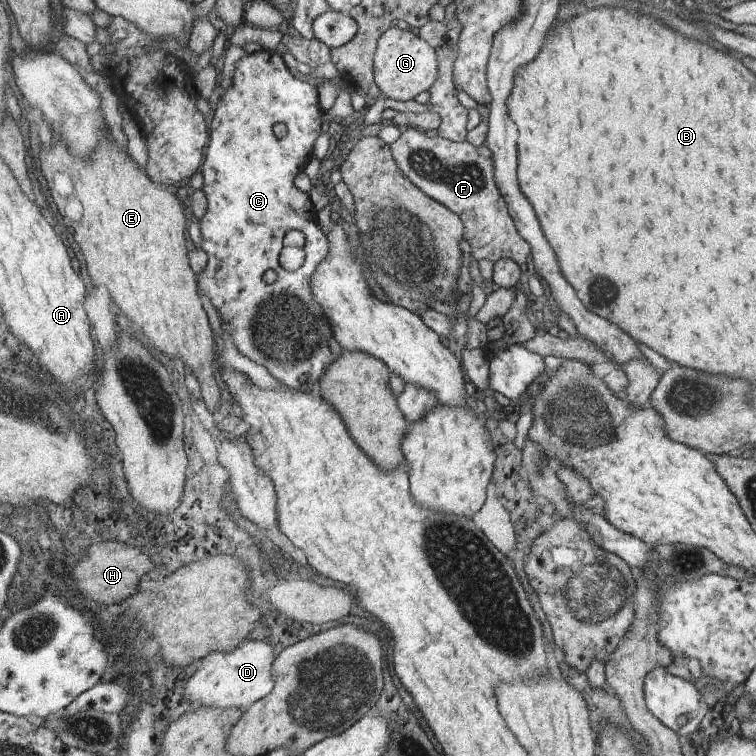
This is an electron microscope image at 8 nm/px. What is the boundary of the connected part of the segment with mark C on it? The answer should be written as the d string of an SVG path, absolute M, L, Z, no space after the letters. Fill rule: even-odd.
M262 49L254 54L245 56L244 59L237 62L235 72L232 76L232 84L225 90L221 100L217 102L217 107L214 110L214 116L210 123L209 142L206 149L203 164L203 177L204 177L204 188L203 191L206 193L208 199L208 210L206 214L199 221L199 227L202 233L204 243L202 245L203 250L206 252L208 260L204 271L200 274L200 287L203 289L206 296L210 299L214 308L221 315L221 318L227 324L228 334L234 341L236 348L242 354L253 360L256 364L263 365L268 372L281 383L289 388L295 390L301 390L301 392L309 392L315 388L315 384L321 382L321 378L325 376L325 372L329 369L329 366L333 364L334 354L329 350L329 340L333 337L332 330L327 324L327 317L325 316L325 310L321 308L319 300L315 298L313 292L313 276L316 274L317 268L329 257L331 252L331 242L329 242L328 234L321 232L321 226L319 226L319 220L317 219L317 209L311 198L310 193L303 192L295 186L295 177L305 168L305 165L312 158L313 144L315 140L319 138L319 134L323 132L323 120L321 120L322 107L319 104L319 92L313 84L309 82L303 82L301 78L293 76L291 70L287 68L283 56L278 53L271 52L269 50ZM277 122L283 122L286 124L288 131L285 137L277 138L275 136L275 130L273 126ZM289 230L300 230L305 234L305 248L306 248L306 259L305 264L299 270L285 270L285 267L281 264L280 258L281 253L285 246L283 246L283 240L287 236ZM267 270L275 270L278 277L276 281L269 284L265 282L265 274Z

